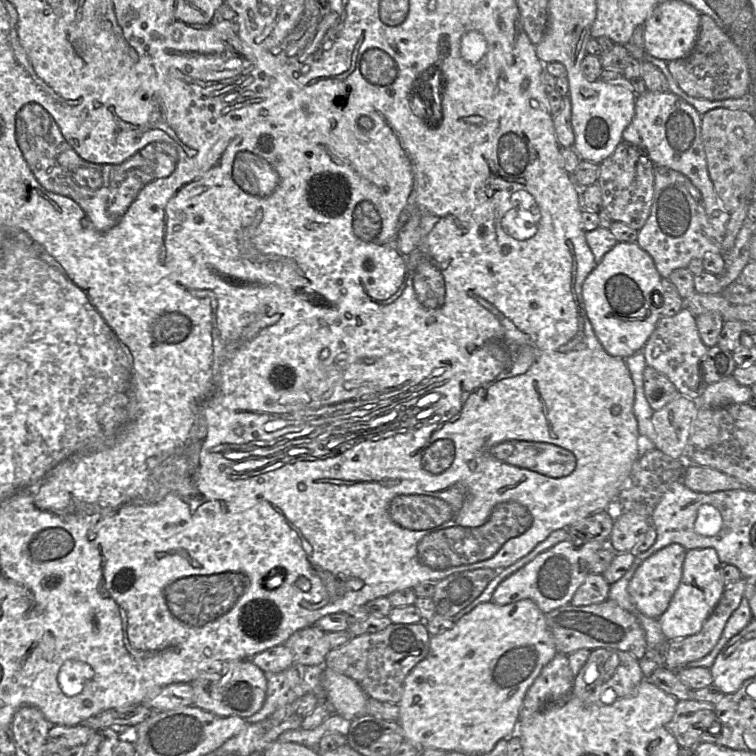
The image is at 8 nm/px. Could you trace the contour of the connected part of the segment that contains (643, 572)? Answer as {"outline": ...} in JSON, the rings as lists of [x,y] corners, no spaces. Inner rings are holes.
{"outline":[[[670,544],[648,557],[635,571],[628,592],[637,609],[644,615],[658,619],[668,608],[677,590],[687,550],[680,544]]]}

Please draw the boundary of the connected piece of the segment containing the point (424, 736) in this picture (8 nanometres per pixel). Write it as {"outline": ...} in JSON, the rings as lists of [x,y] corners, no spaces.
{"outline":[[[523,599],[507,605],[498,605],[493,602],[484,602],[476,606],[471,612],[464,615],[454,626],[442,634],[431,636],[429,653],[407,675],[404,680],[402,698],[398,704],[400,716],[398,723],[401,726],[405,740],[419,750],[426,748],[445,750],[447,752],[462,752],[465,754],[485,754],[491,751],[501,739],[508,742],[518,728],[518,714],[524,697],[543,667],[557,654],[554,638],[547,626],[546,614],[530,599]]]}

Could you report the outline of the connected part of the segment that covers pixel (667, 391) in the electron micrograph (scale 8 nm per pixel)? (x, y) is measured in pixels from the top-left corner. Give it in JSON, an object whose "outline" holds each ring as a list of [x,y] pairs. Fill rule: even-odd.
{"outline":[[[650,366],[644,370],[643,384],[645,397],[653,411],[660,410],[681,395],[664,374]]]}

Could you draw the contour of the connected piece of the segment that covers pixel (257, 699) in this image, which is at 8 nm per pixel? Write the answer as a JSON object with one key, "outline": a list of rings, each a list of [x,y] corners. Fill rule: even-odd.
{"outline":[[[250,660],[224,661],[190,682],[194,691],[193,705],[222,717],[246,719],[264,705],[267,692],[265,673]]]}

